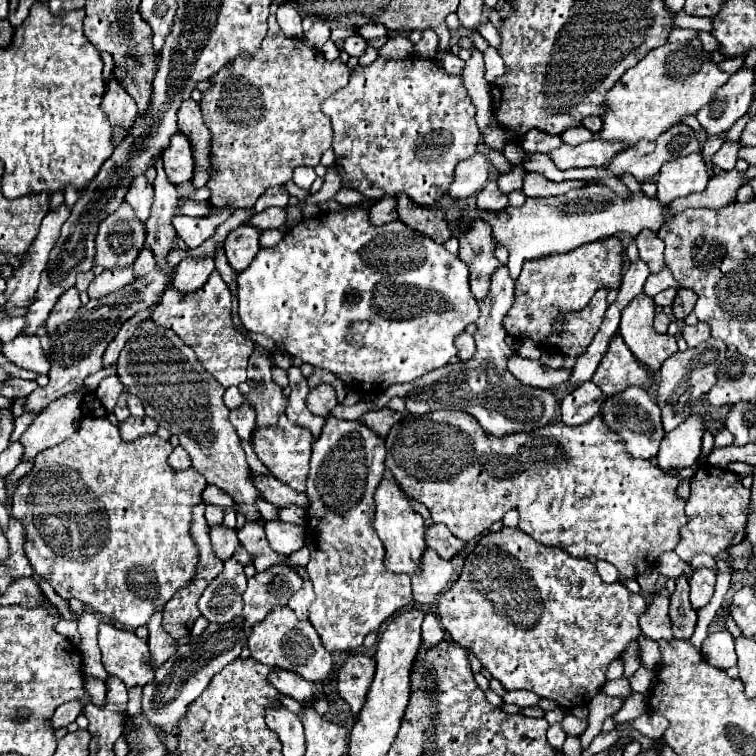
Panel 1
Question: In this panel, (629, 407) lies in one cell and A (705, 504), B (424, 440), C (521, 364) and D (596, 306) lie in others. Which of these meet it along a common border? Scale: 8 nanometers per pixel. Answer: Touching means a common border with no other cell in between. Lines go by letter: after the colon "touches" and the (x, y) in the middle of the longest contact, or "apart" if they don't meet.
A: apart
B: touches (622, 440)
C: apart
D: apart

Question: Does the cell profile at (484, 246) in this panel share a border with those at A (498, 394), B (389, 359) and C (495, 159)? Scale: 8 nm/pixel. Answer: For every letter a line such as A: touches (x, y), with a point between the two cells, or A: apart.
A: touches (489, 284)
B: touches (468, 277)
C: apart

